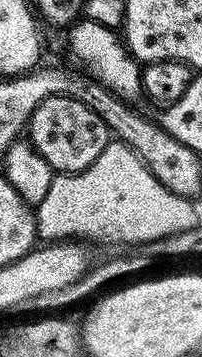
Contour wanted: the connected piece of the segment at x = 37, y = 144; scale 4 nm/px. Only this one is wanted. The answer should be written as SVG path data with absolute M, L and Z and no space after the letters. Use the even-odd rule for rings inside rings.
M74 98L43 100L29 118L27 138L35 153L43 156L57 174L78 174L86 170L111 141L109 129L102 118L95 116L87 104L79 104L79 100Z

